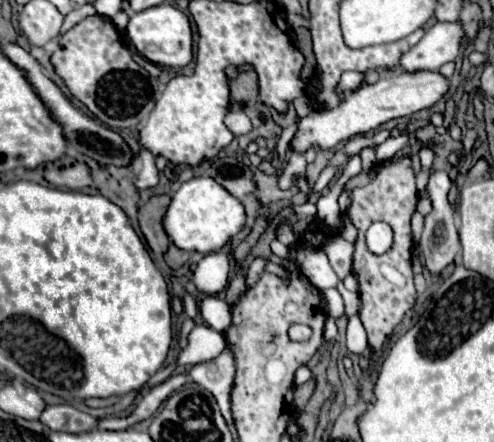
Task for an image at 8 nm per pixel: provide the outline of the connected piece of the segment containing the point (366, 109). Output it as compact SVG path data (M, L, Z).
M404 72L396 76L386 76L376 84L366 84L364 88L352 92L344 102L334 108L314 108L308 116L300 118L298 128L290 140L290 150L298 154L306 154L308 148L330 150L344 140L376 130L392 118L402 118L422 108L434 106L446 90L448 80L438 72L416 72L416 76L408 76L408 72Z

